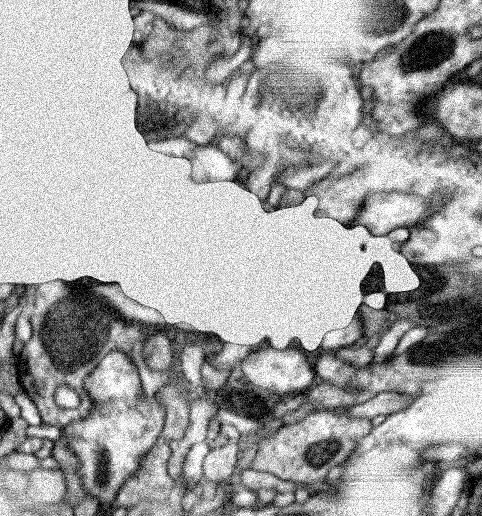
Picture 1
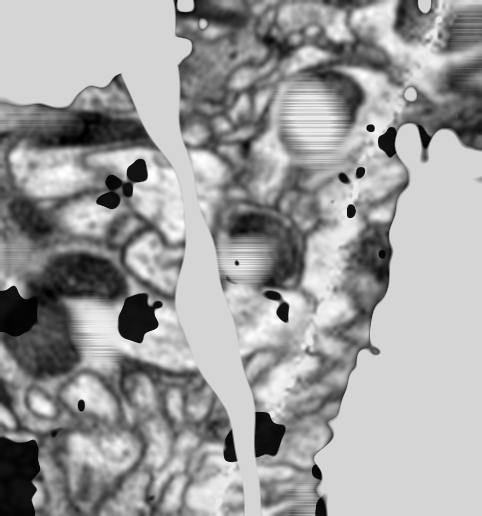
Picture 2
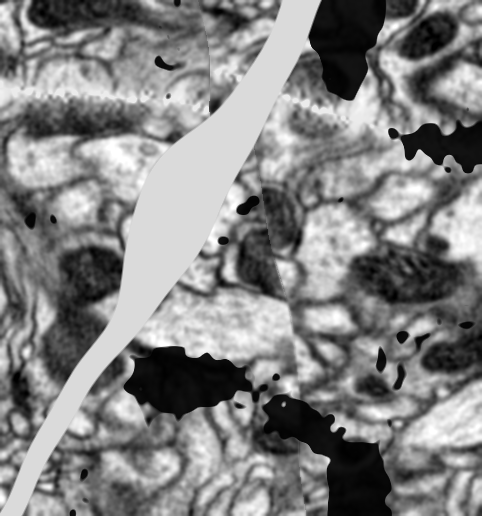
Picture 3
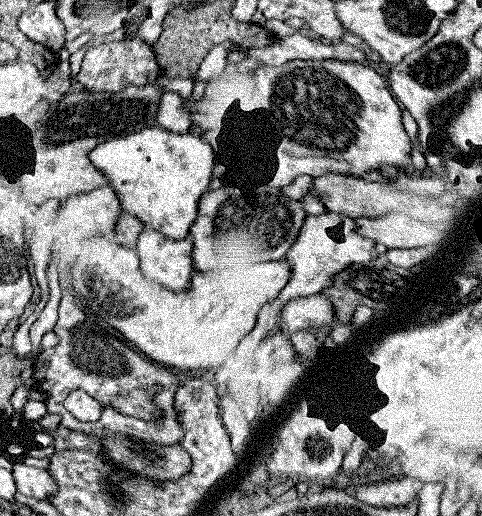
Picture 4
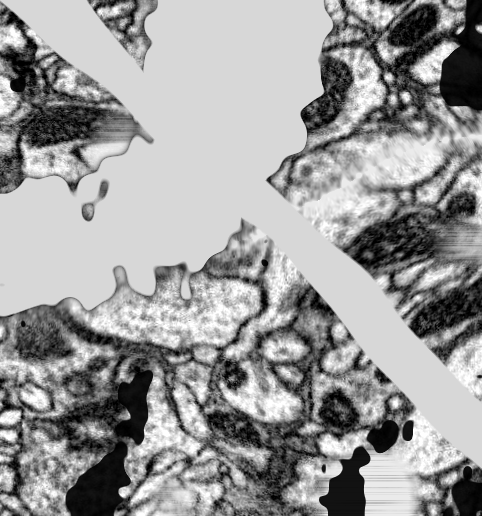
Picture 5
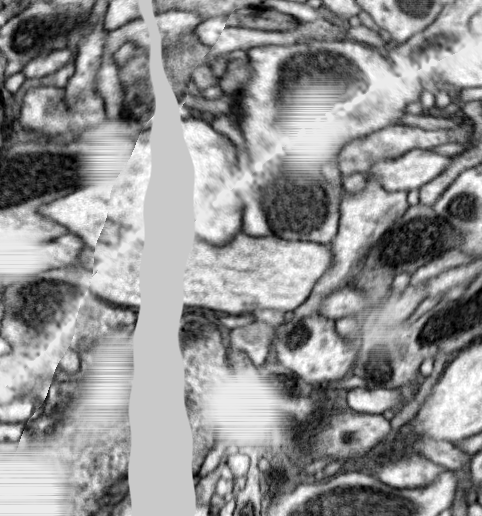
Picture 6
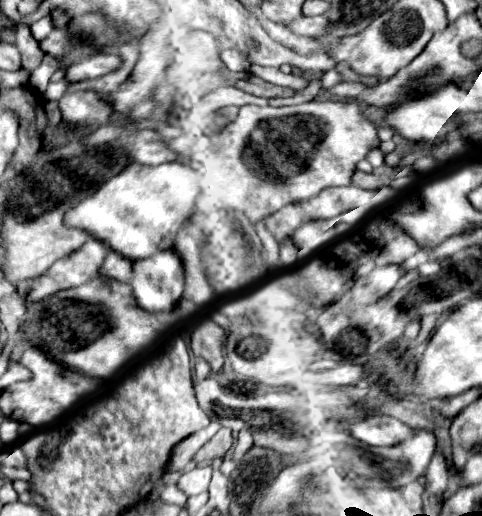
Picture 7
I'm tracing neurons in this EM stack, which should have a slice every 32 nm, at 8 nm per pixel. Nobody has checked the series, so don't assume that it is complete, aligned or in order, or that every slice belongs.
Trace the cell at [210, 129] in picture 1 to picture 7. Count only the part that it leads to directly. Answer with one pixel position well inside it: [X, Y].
[145, 147]

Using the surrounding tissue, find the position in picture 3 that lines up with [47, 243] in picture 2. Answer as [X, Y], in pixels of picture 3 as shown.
[59, 241]

